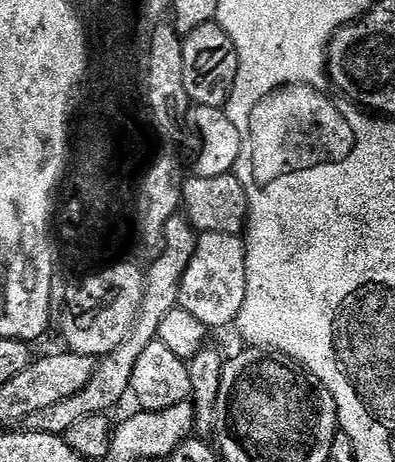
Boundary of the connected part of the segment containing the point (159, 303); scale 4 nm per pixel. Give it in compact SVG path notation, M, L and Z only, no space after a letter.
M177 214L171 217L170 221L162 228L161 240L162 253L151 262L150 268L148 264L145 269L146 293L142 308L132 326L132 334L120 346L116 346L116 350L112 350L112 354L103 356L97 361L92 378L88 382L88 386L84 386L84 390L80 390L64 402L55 402L54 405L26 417L25 431L65 437L66 432L72 430L72 426L78 425L82 419L109 413L111 411L109 408L116 407L125 396L131 395L130 383L132 382L132 373L136 370L136 361L139 360L140 354L144 354L148 345L158 339L160 322L164 322L164 317L173 308L179 307L178 295L182 289L184 270L188 270L188 262L194 253L196 233L190 227L190 222L185 215Z

